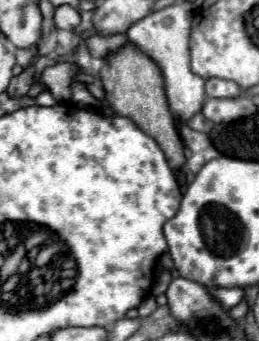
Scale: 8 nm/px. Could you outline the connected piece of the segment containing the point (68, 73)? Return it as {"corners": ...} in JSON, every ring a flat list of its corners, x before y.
{"corners":[[56,62,54,66,50,66,50,68,44,70,42,80,48,86,48,90,52,90,52,96,58,102,70,102,70,98,72,98,70,84,74,82,74,78,76,78,78,72,80,72,80,68,76,64]]}

